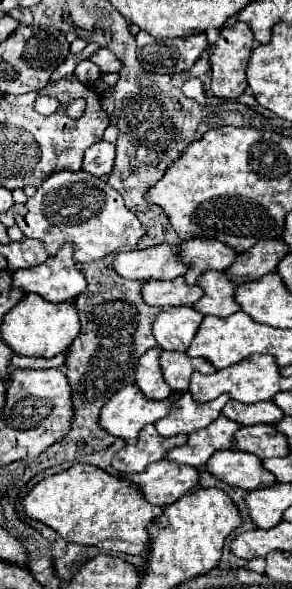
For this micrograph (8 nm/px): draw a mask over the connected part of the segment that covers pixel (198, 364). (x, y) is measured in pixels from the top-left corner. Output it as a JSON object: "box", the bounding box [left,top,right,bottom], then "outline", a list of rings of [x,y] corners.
{"box":[160,350,216,394],"outline":[[[164,350],[160,364],[162,364],[166,384],[178,394],[184,394],[186,390],[190,390],[190,376],[194,372],[204,372],[204,374],[216,372],[216,366],[212,366],[208,360],[192,358],[186,352],[178,354],[178,352],[166,352]]]}

